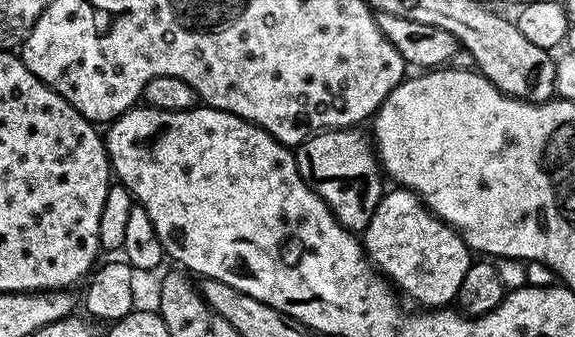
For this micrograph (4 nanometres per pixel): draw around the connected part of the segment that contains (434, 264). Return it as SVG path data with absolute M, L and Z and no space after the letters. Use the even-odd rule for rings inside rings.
M398 186L395 192L387 191L376 206L372 218L364 233L364 247L371 264L390 281L391 285L403 297L411 296L415 305L425 306L433 310L449 305L460 290L460 282L464 282L464 274L468 274L468 266L472 263L472 250L463 242L457 228L451 228L443 220L439 220L429 208L423 204L418 193Z

